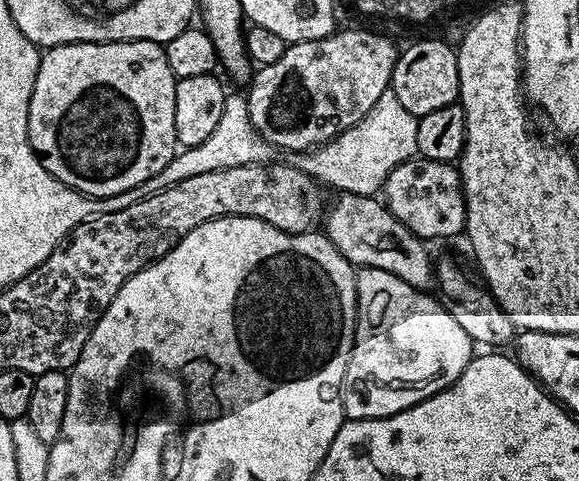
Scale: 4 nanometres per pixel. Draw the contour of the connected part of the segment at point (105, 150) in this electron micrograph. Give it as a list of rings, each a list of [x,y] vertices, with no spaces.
[[[122,40],[121,42],[77,42],[76,44],[62,44],[56,48],[46,49],[40,55],[37,78],[33,82],[33,94],[29,98],[29,122],[27,133],[31,148],[39,155],[39,160],[65,186],[86,196],[102,198],[116,196],[122,192],[133,190],[145,182],[145,178],[153,178],[163,167],[173,159],[177,151],[175,138],[175,82],[173,70],[169,70],[169,62],[164,45],[154,44],[148,40]]]

